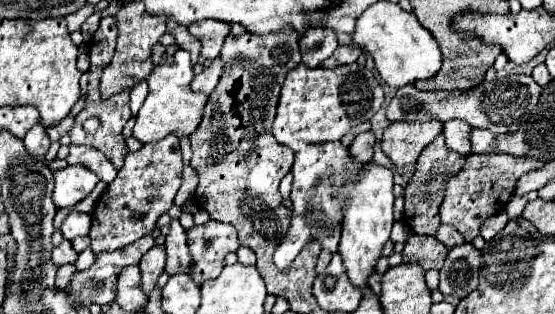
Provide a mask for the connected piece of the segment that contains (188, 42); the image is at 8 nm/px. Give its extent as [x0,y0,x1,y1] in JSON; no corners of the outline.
[167,19,201,63]

